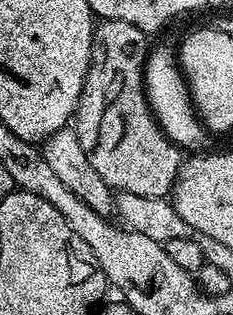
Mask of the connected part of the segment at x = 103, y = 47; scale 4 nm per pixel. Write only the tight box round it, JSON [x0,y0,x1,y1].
[74,18,182,199]

